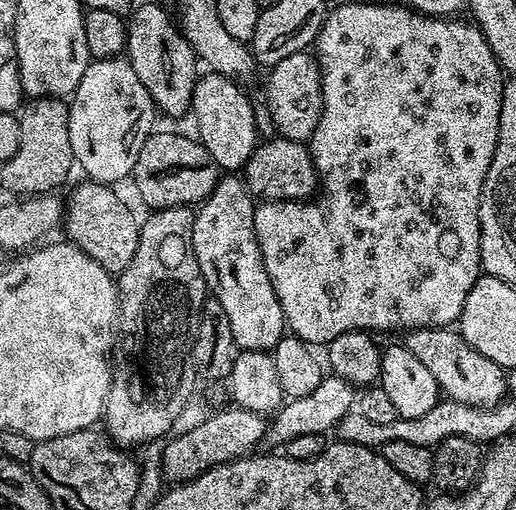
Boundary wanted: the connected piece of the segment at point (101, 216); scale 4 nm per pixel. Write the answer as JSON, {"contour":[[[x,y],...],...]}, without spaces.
{"contour":[[[95,182],[83,183],[69,194],[68,200],[66,196],[63,231],[68,231],[67,239],[90,254],[98,266],[118,274],[130,266],[130,258],[134,258],[134,250],[138,250],[140,224],[137,223],[134,212],[118,200],[118,194],[112,186]]]}

